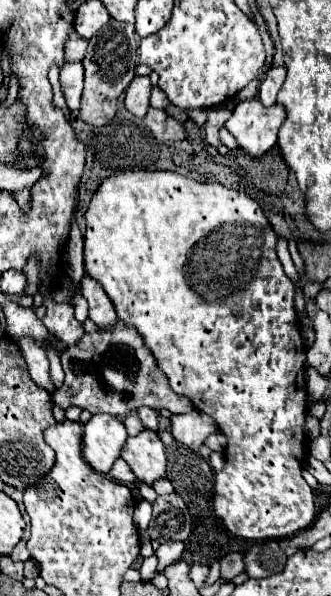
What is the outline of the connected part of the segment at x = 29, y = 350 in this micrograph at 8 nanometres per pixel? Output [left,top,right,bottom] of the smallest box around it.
[18,339,54,391]

